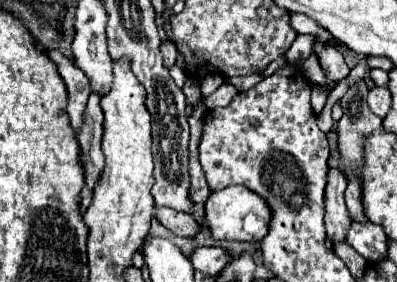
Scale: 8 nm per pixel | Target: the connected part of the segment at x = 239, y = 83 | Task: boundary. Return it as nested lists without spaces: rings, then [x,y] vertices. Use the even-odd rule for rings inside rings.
[[[260,73],[252,74],[250,76],[237,76],[232,78],[224,78],[224,83],[229,83],[235,86],[239,92],[247,91],[249,88],[255,86],[263,80],[264,76]]]

